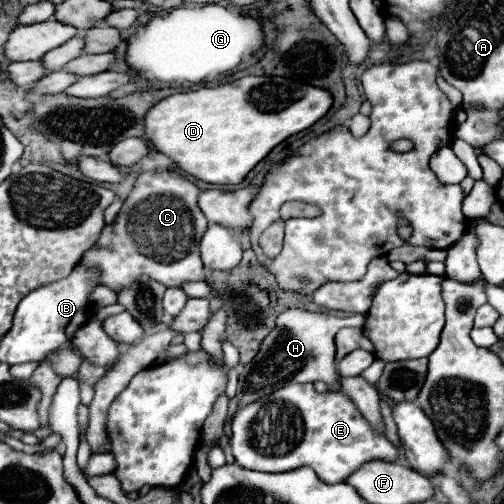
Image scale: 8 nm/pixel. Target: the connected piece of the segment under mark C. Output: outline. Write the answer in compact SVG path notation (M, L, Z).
M175 170L141 172L135 188L123 202L115 224L107 224L79 264L99 270L99 284L121 292L141 276L153 278L165 288L181 288L185 282L203 282L205 270L199 258L199 242L209 226L197 208L199 188Z

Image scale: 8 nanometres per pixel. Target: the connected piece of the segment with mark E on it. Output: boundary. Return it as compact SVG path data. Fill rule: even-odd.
M289 382L271 396L259 398L241 408L231 418L231 448L235 462L247 470L259 472L287 472L299 466L309 466L327 482L343 482L363 462L369 460L397 460L397 448L385 434L375 432L367 420L361 418L353 402L343 394L319 394L313 384ZM265 422L265 434L255 434L255 424Z

